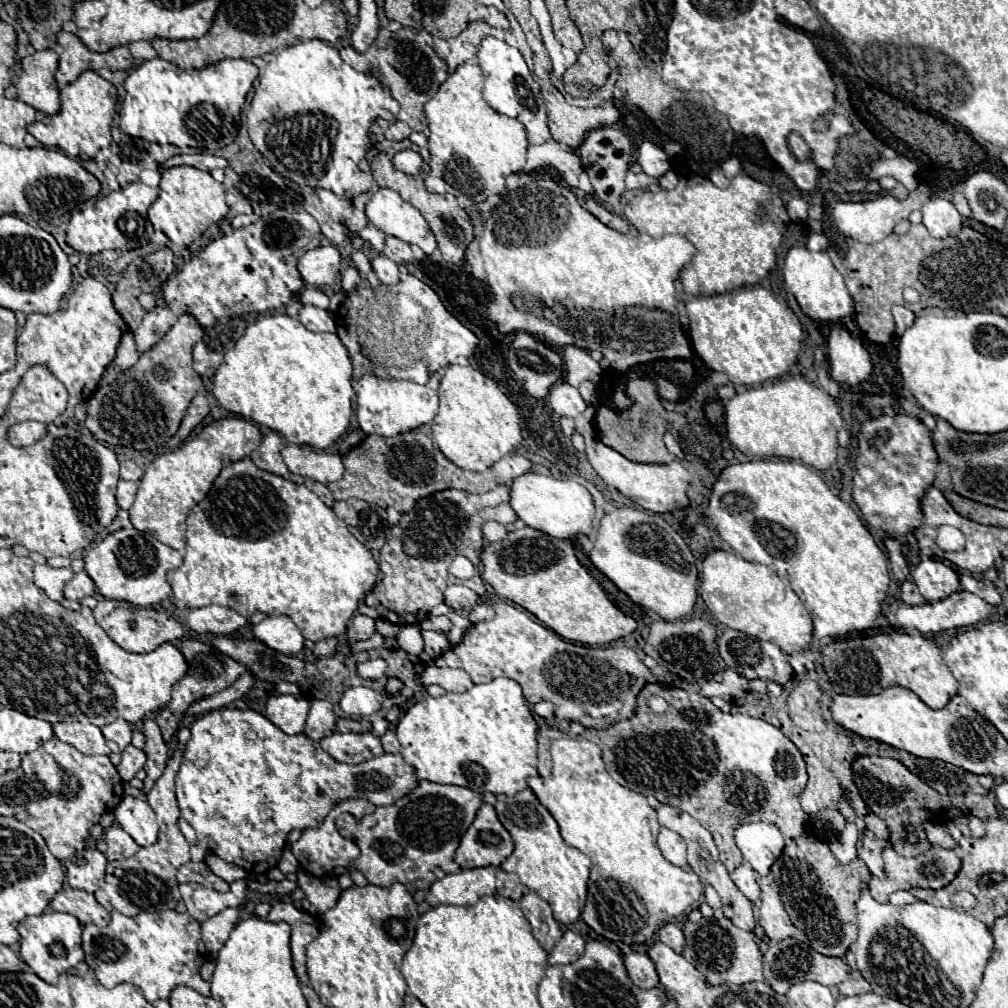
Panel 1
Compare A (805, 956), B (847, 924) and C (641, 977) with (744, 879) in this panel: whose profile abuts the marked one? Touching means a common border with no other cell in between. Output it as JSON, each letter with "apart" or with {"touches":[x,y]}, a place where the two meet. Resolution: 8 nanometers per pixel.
{"A":"apart","B":{"touches":[759,888]},"C":"apart"}

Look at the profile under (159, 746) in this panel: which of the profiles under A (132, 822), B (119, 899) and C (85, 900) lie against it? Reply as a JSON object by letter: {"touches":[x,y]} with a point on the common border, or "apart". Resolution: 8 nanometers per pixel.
{"A":{"touches":[133,796]},"B":{"touches":[161,775]},"C":"apart"}

